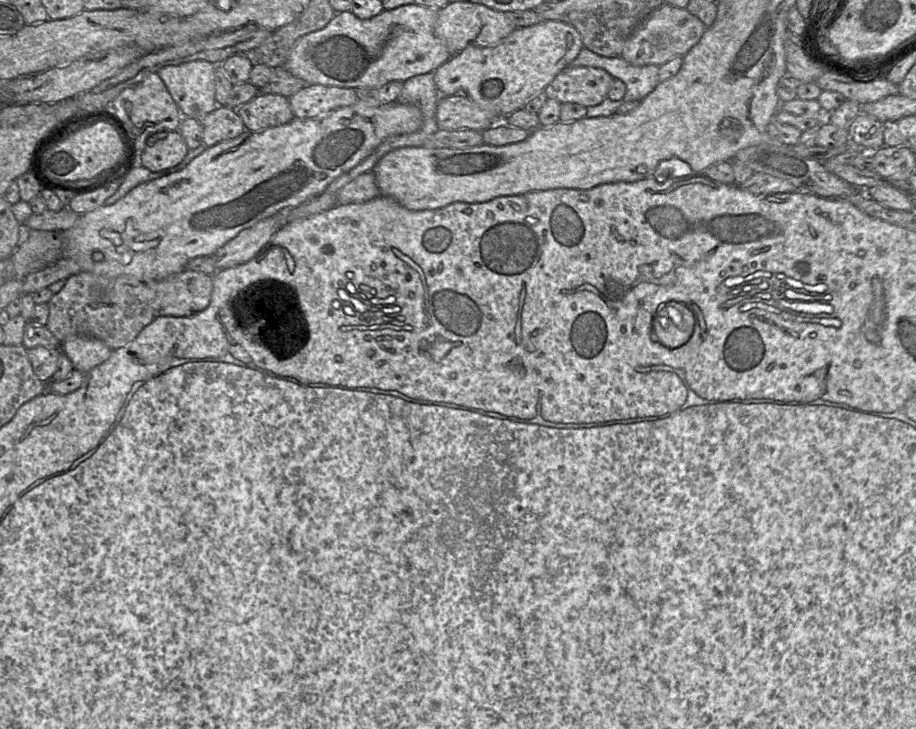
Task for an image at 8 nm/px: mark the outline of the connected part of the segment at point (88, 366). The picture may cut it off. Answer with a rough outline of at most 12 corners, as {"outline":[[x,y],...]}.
{"outline":[[69,337],[61,343],[83,374],[105,362],[112,350],[101,340]]}

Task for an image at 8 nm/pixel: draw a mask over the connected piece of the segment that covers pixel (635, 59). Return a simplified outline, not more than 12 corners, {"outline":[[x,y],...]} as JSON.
{"outline":[[664,3],[626,41],[621,58],[661,66],[707,27]]}

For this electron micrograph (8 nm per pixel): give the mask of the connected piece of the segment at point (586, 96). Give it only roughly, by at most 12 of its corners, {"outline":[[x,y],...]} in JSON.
{"outline":[[567,66],[544,89],[548,99],[585,107],[607,98],[602,68]]}

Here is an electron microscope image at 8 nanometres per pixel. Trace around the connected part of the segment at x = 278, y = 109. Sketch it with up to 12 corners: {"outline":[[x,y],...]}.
{"outline":[[259,93],[237,111],[248,131],[295,118],[289,98]]}

